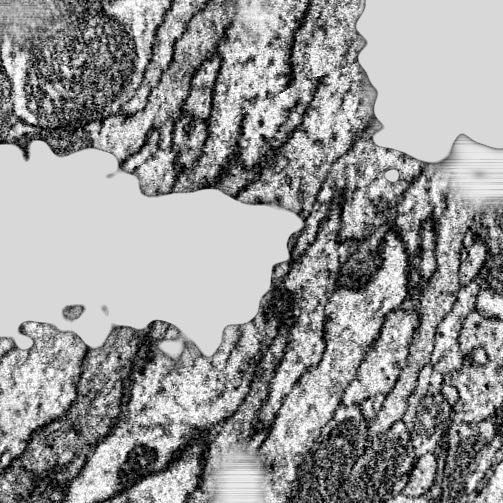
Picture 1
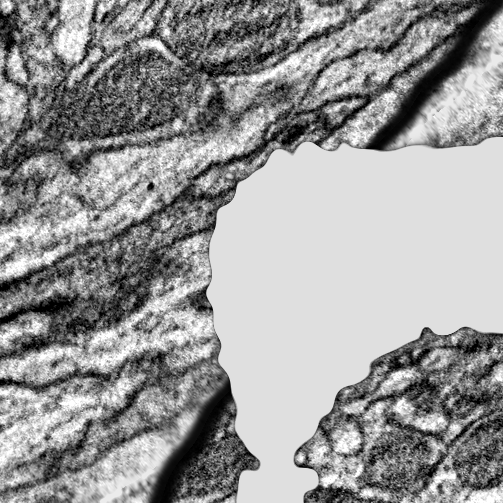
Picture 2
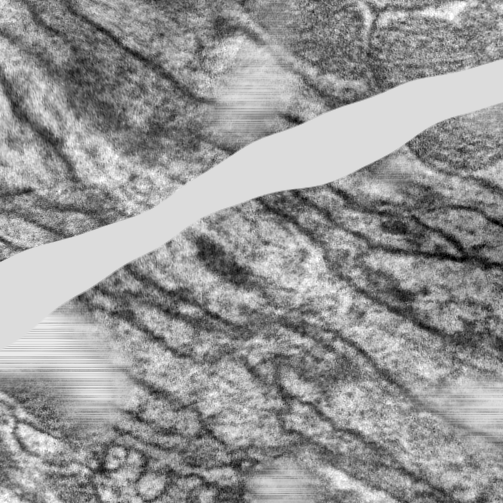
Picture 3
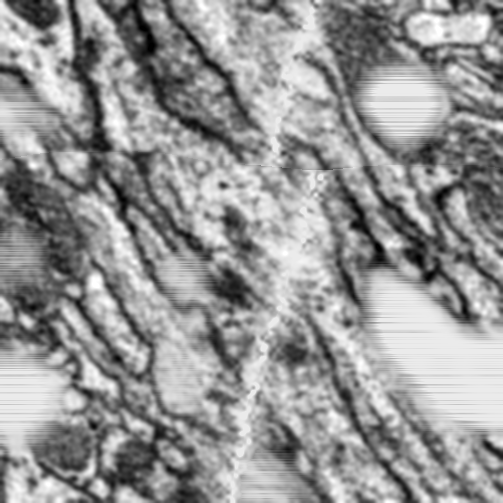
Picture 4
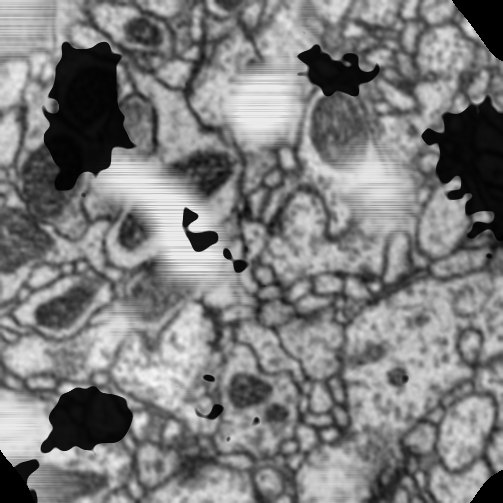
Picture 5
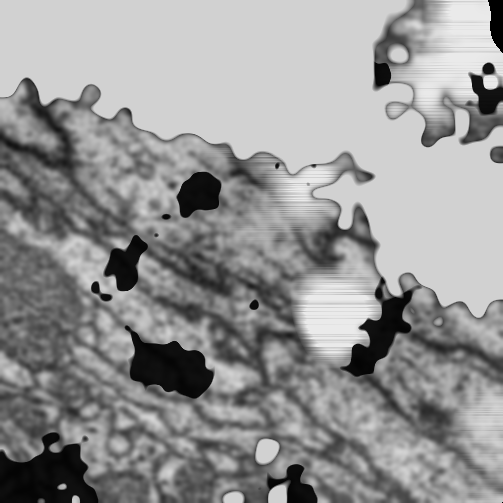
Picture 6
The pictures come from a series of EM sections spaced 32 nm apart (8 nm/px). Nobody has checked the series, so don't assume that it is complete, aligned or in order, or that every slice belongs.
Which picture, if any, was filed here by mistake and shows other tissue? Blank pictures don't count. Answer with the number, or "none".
5

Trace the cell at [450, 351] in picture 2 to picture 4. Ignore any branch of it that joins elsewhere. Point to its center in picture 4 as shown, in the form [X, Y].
[167, 451]

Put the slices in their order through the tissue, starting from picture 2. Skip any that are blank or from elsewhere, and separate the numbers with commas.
2, 3, 4, 6, 1

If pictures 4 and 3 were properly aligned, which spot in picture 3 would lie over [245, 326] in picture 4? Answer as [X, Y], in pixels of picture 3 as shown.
[266, 342]

